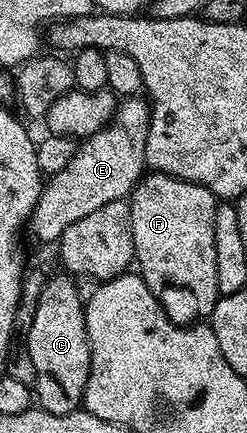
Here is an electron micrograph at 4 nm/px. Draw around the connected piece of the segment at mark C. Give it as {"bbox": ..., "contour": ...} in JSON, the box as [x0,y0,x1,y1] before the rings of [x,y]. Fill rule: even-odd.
{"bbox":[26,275,92,414],"contour":[[[49,275],[44,282],[42,298],[26,330],[28,353],[34,362],[34,400],[50,414],[70,414],[84,403],[84,391],[90,374],[92,351],[84,321],[85,301],[76,293],[77,281],[71,275]]]}

